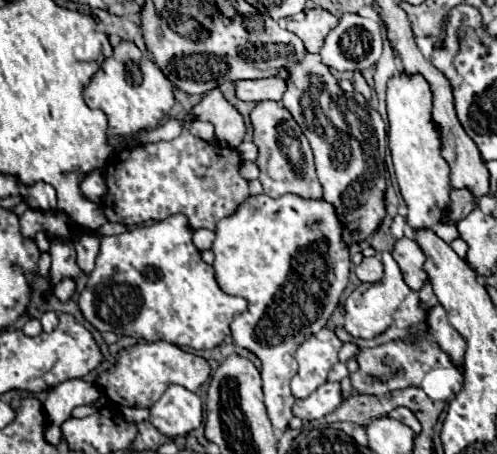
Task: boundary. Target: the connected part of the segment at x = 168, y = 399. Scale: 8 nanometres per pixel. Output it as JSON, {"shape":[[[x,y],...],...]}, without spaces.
{"shape":[[[169,385],[161,399],[151,407],[149,421],[167,437],[187,435],[203,421],[203,403],[197,393]]]}

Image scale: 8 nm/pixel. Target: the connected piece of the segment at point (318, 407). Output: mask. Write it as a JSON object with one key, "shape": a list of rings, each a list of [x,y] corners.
{"shape":[[[323,383],[315,389],[315,393],[311,393],[307,399],[299,399],[297,401],[297,417],[301,417],[303,421],[313,421],[313,419],[321,419],[329,413],[333,413],[341,403],[341,387],[339,383]]]}

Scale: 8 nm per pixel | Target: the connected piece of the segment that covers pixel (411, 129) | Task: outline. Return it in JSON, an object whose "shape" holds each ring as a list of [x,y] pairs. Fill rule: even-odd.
{"shape":[[[401,73],[399,77],[393,77],[387,85],[387,115],[389,115],[389,149],[393,157],[393,167],[397,175],[397,183],[403,195],[403,201],[409,207],[407,223],[411,229],[431,229],[435,223],[441,223],[449,215],[451,199],[449,199],[449,165],[439,155],[439,135],[435,125],[431,123],[431,89],[427,81],[421,75],[407,77]]]}

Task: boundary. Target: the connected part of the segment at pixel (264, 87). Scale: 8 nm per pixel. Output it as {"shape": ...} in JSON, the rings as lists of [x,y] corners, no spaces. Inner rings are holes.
{"shape":[[[265,77],[255,81],[239,81],[237,97],[241,101],[281,101],[287,91],[287,79],[283,77]]]}

